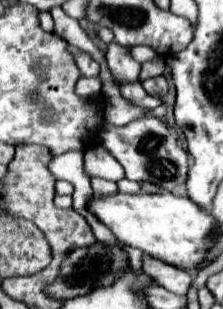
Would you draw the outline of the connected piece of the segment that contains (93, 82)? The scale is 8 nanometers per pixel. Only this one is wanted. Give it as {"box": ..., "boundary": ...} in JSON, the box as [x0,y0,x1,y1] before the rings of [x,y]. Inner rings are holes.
{"box":[76,76,101,97],"boundary":[[[100,76],[87,78],[82,77],[76,84],[76,93],[81,97],[90,97],[101,90]]]}

